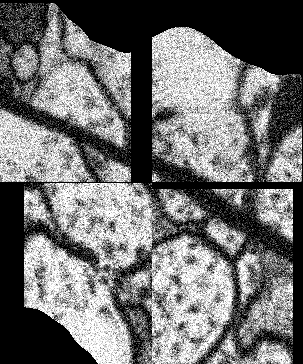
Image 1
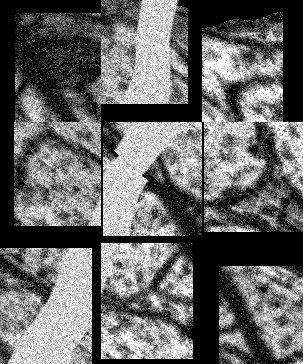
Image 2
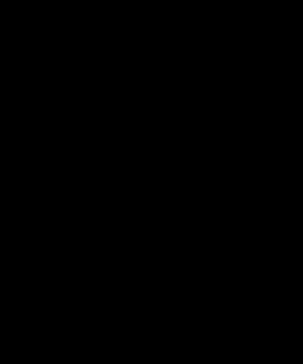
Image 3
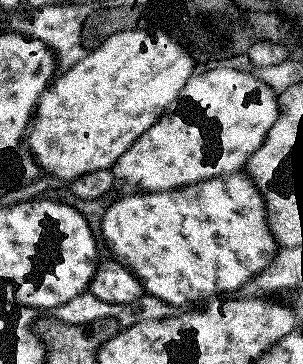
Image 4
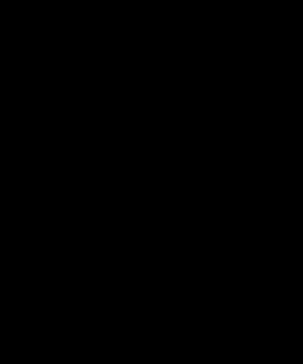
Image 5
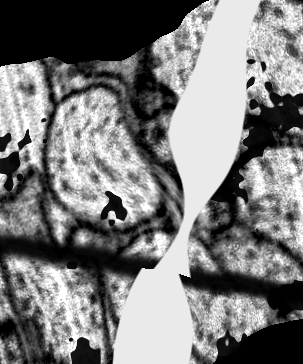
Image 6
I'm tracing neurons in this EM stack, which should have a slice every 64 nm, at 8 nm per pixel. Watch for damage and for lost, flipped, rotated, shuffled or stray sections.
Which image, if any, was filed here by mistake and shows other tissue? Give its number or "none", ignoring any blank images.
none

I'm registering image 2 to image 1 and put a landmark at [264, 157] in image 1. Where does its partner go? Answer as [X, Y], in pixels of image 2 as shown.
[21, 285]

